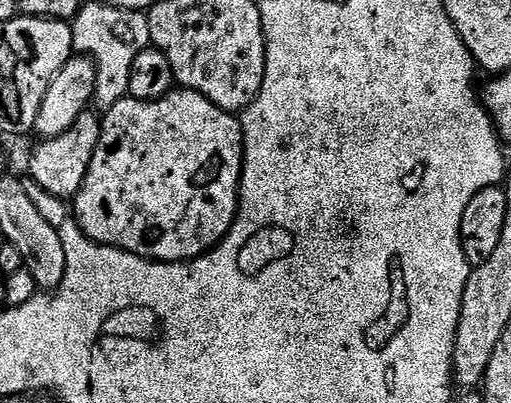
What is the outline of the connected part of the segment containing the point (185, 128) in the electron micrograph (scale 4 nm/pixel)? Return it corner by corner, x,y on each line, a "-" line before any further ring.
175,87
156,101
139,101
136,97
126,96
106,110
101,124
103,130
97,143
97,151
93,155
93,163
89,163
85,183
73,198
73,213
85,236
99,245
112,245
114,249
123,249
127,253
145,257
148,261
191,261
215,248
219,240
231,229
235,216
239,214
239,180
243,170
243,127
240,118
236,114
226,113
197,91

